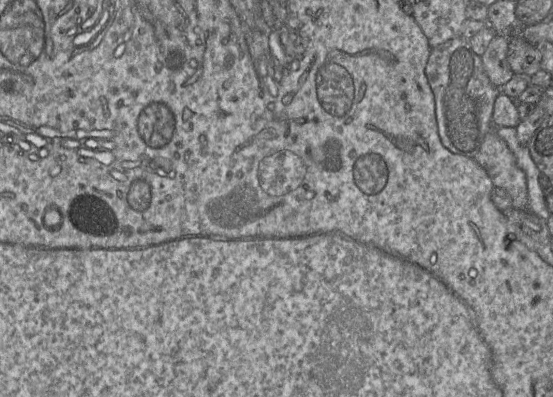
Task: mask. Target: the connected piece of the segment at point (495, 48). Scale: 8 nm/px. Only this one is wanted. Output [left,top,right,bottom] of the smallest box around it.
[481,35,514,87]

